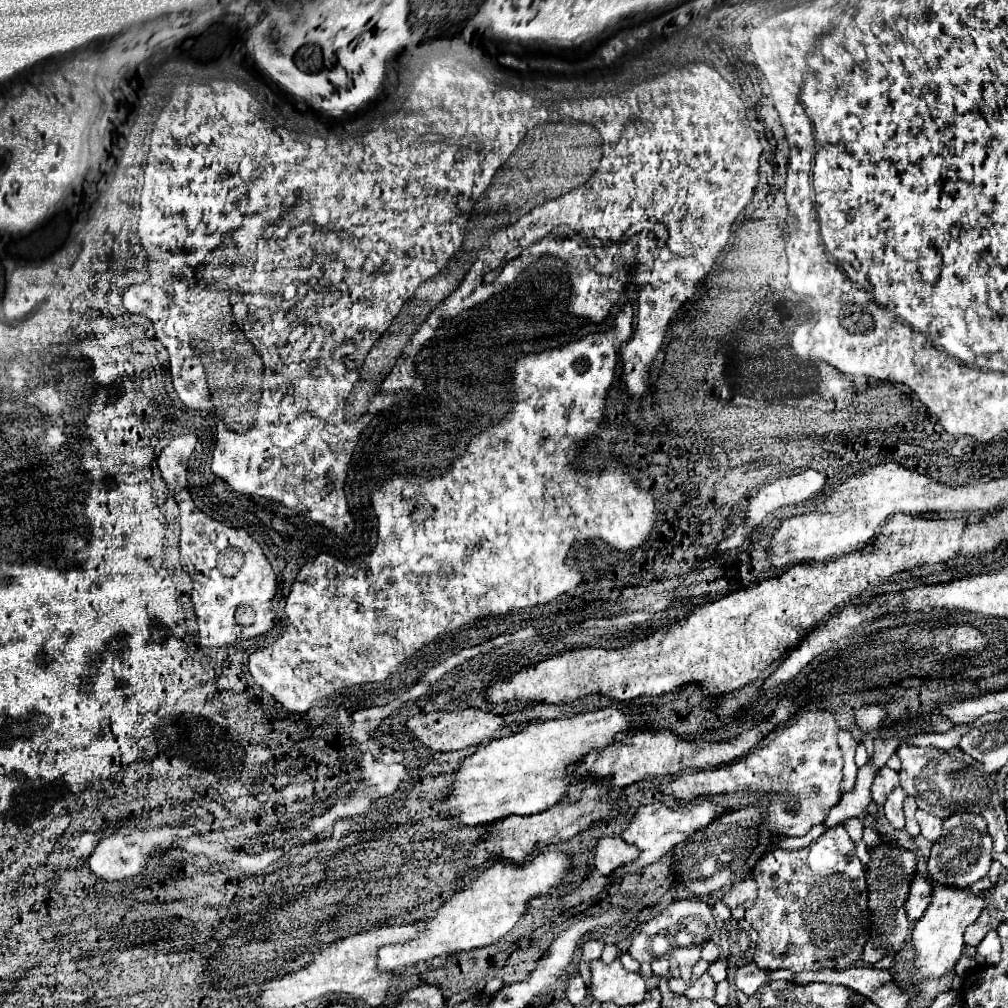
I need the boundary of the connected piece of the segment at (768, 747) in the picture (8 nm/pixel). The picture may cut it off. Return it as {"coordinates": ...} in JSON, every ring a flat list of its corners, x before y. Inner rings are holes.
{"coordinates":[[826,710,806,712,790,726,770,732,748,754,718,768,698,770,678,776,666,786,666,794,680,802,690,802,702,794,756,790,770,794,770,808,764,814,766,826,776,834,804,836,814,824,824,822,828,810,840,800,842,752,838,748,838,724]]}

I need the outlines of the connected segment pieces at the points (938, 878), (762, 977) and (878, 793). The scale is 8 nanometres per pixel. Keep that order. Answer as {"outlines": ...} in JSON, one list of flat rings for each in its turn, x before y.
{"outlines":[[[952,814,944,820,942,838,934,842,928,858,928,880,932,884,950,888,968,888,976,880,984,878,992,864,992,838,986,830,986,822,976,814]],[[754,962,746,964,742,968,738,968,736,972,736,986,738,990,742,990,744,994,754,994,760,986,764,986,766,982,770,982,770,972,758,968]],[[888,766,880,768,880,772,876,774,874,778,874,784,872,784,872,800,882,806,890,794,890,790,898,788,900,786,900,778,898,778,898,772,890,770]]]}

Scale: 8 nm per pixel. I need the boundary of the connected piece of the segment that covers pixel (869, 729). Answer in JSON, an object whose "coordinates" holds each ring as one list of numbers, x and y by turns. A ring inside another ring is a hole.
{"coordinates":[[870,704,854,710,854,724,862,734,874,734,882,730,884,720,888,718,888,710,882,704]]}

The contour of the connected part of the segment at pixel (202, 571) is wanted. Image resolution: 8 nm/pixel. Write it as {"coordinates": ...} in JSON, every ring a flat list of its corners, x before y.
{"coordinates":[[180,506,180,564,192,578,192,604,200,628,200,646,224,646,266,634,276,614,270,600,276,592,276,576,260,544,242,528,212,520,196,506]]}

